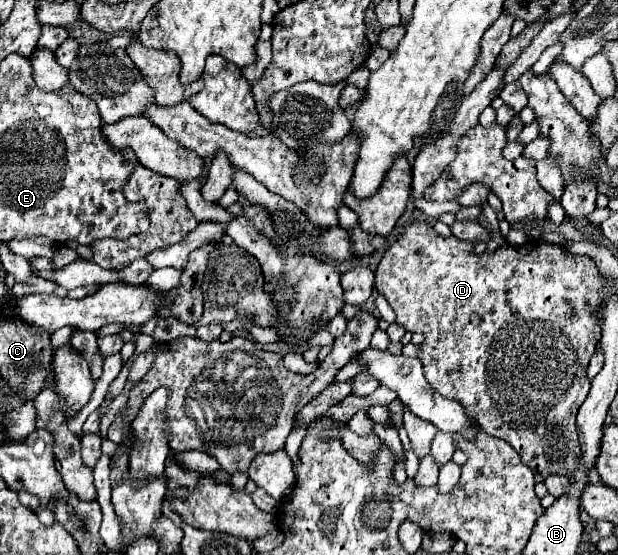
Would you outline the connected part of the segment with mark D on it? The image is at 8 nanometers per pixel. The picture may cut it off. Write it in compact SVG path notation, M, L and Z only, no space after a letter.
M414 222L406 228L406 232L388 246L384 258L380 260L380 266L376 268L376 290L386 296L388 304L396 312L396 322L404 324L406 330L410 332L422 332L426 336L422 350L418 354L422 366L424 366L424 376L430 382L430 386L452 400L458 400L468 416L472 416L488 434L498 436L512 444L512 448L520 454L522 462L528 464L534 472L550 472L550 474L562 474L562 476L572 476L576 468L580 468L580 440L576 436L576 412L586 400L590 392L590 380L586 378L586 368L588 362L600 342L600 326L596 318L592 316L592 308L598 302L600 296L600 280L596 274L596 268L592 268L592 260L588 256L572 256L566 248L558 244L536 244L536 242L526 242L522 246L502 246L496 252L480 254L476 256L472 252L472 244L458 240L454 236L442 238L436 234L436 230L426 224L426 222Z

